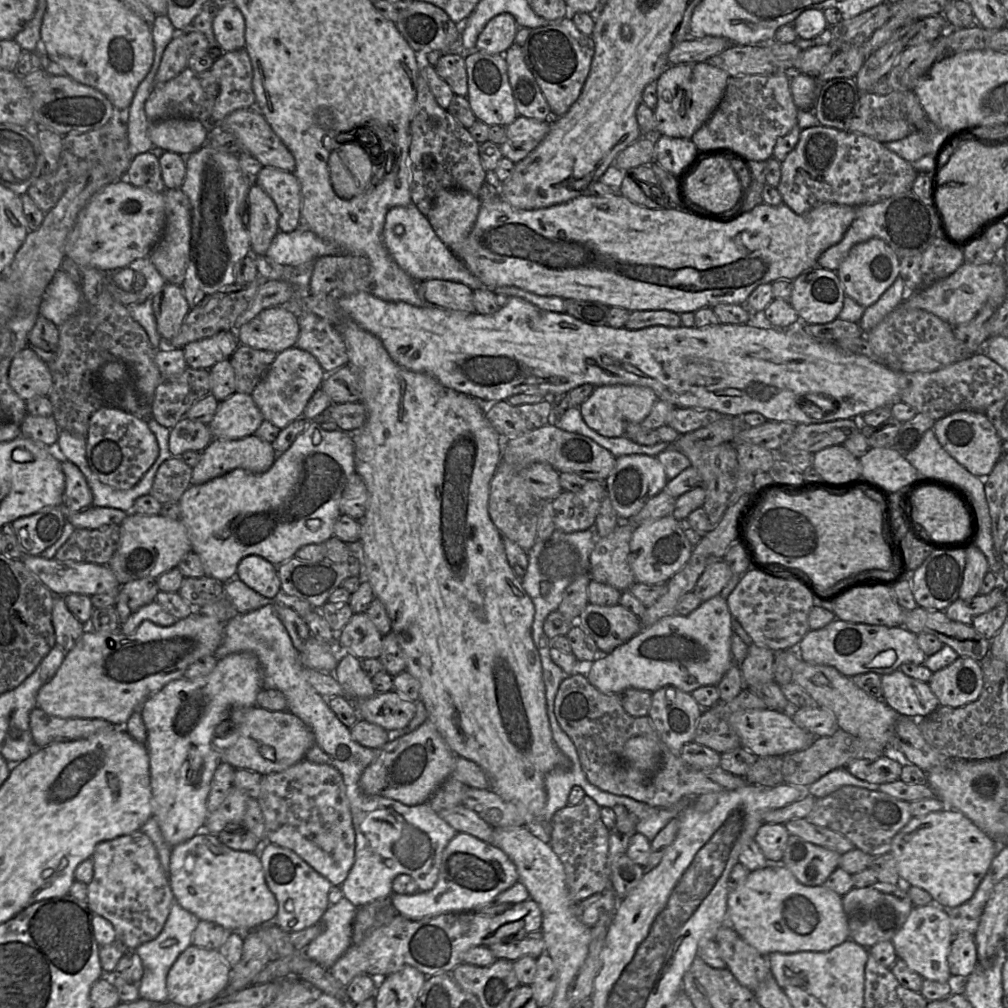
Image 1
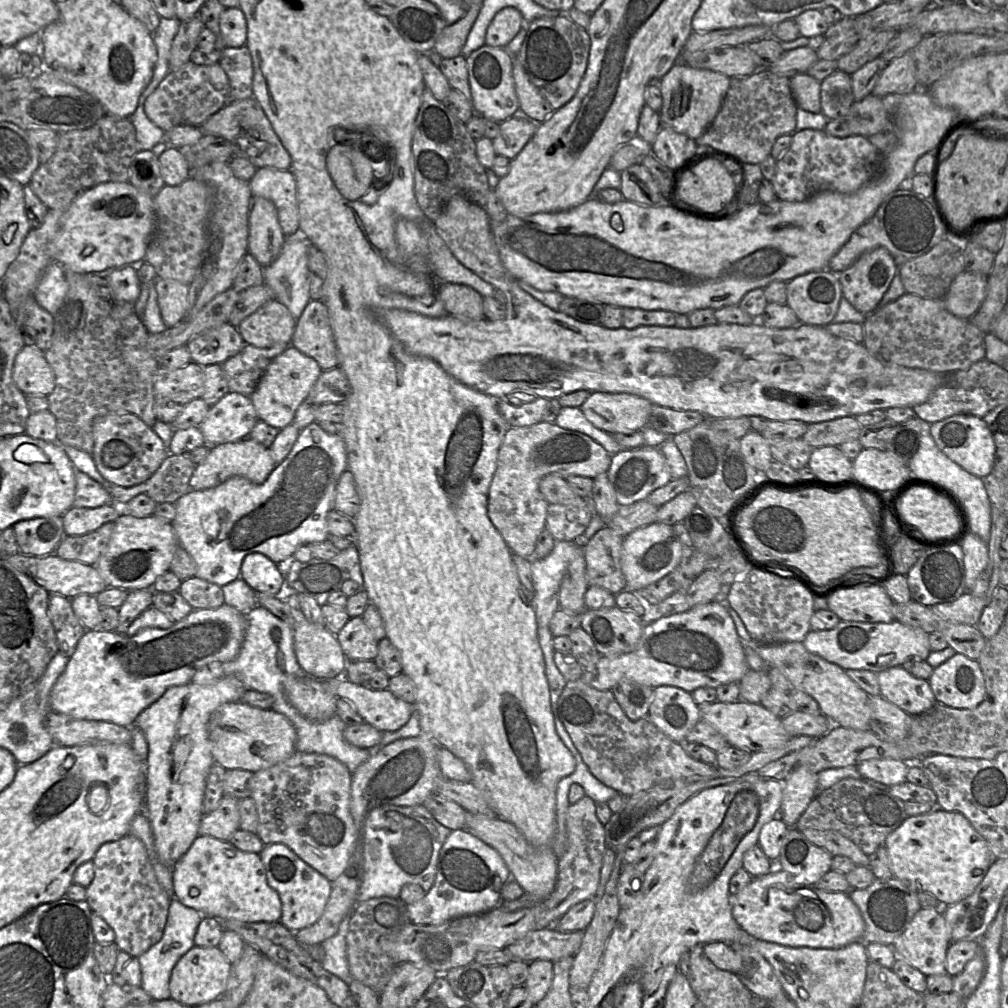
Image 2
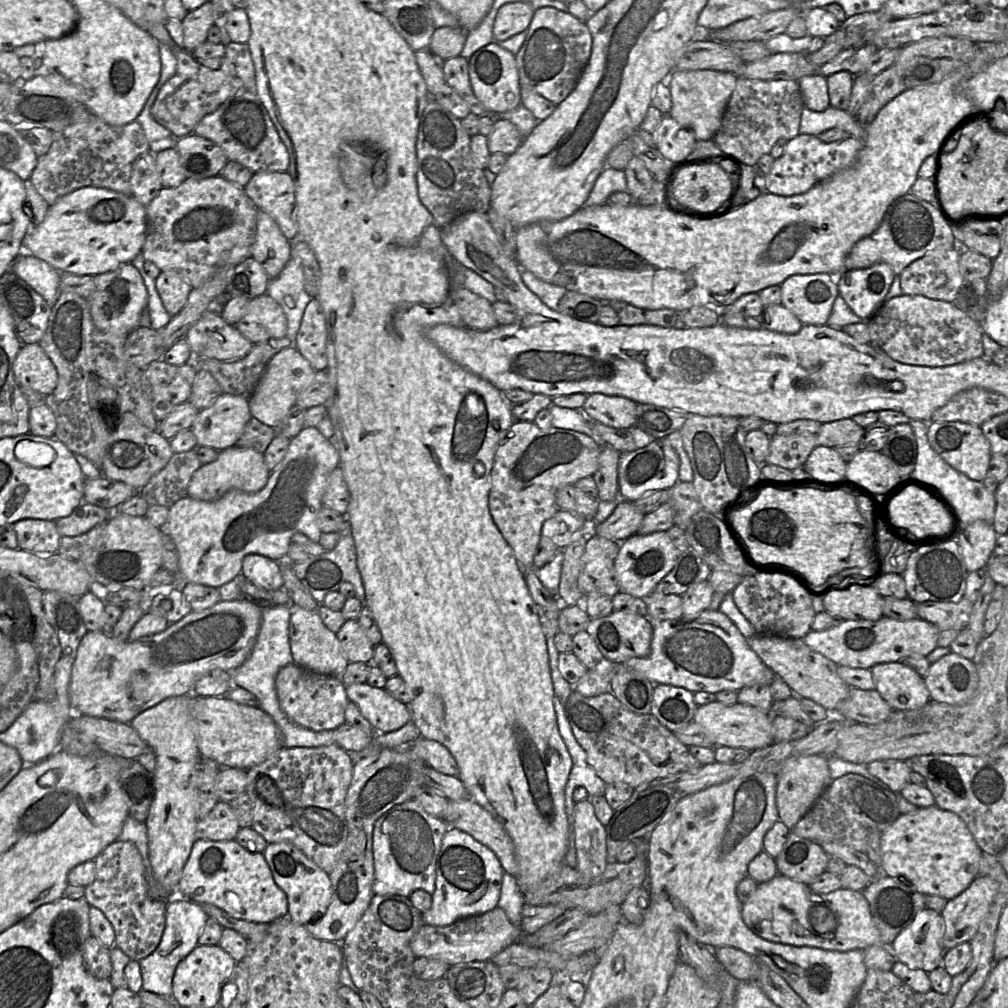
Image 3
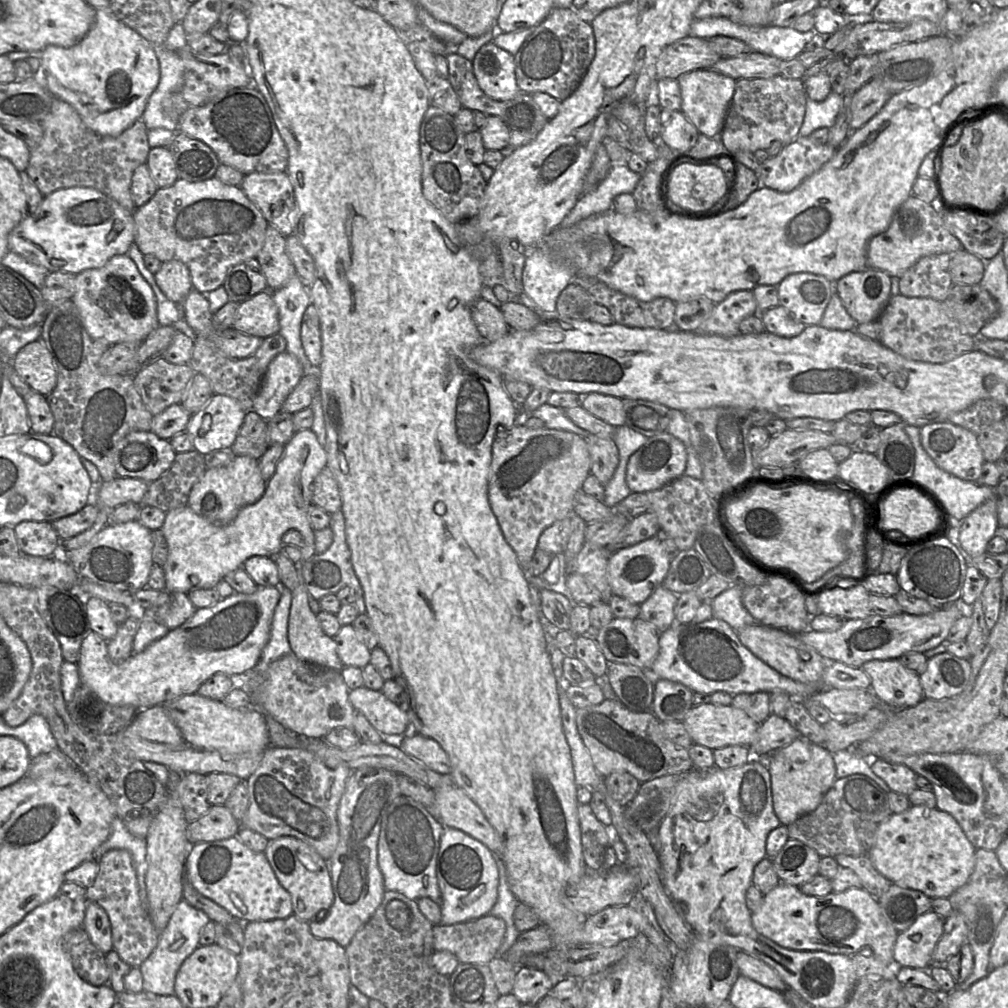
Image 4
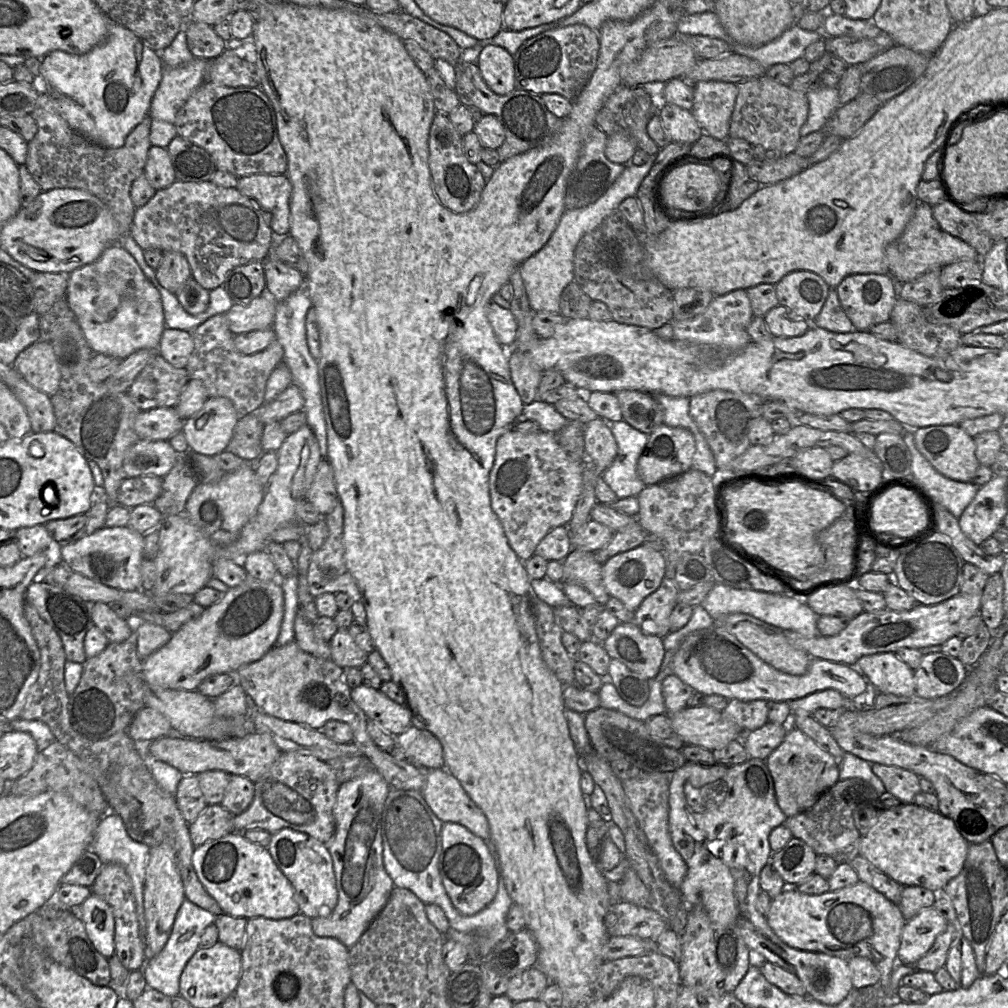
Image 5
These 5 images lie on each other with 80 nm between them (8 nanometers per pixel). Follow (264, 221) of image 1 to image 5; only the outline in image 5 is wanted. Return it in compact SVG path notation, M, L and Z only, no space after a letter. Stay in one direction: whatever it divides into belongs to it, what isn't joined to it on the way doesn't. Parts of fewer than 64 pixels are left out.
M274 247L270 248L269 254L261 261L264 267L265 279L266 279L266 292L275 300L279 302L288 298L295 291L305 288L305 275L301 274L294 267L278 260L271 252Z

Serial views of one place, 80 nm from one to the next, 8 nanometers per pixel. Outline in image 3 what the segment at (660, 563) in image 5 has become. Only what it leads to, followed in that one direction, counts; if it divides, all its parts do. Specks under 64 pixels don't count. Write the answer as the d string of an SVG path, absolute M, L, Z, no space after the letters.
M666 531L647 535L634 534L620 544L614 561L614 572L619 591L634 597L645 599L655 586L673 568L679 552Z

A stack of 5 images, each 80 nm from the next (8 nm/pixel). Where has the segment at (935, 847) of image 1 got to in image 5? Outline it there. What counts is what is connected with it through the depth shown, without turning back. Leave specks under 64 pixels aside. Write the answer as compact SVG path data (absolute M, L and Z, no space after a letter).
M906 801L897 810L882 812L873 827L862 836L859 856L864 857L875 868L903 887L923 887L939 894L962 871L968 848L969 843L961 835L952 819L942 815L939 811L925 808L917 801Z

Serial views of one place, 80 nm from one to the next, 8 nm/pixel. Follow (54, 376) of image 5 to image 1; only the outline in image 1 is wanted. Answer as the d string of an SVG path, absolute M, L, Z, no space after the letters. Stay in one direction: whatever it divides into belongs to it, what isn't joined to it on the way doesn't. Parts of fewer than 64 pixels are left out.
M28 346L13 358L8 381L11 388L25 401L36 396L48 396L52 388L48 365Z

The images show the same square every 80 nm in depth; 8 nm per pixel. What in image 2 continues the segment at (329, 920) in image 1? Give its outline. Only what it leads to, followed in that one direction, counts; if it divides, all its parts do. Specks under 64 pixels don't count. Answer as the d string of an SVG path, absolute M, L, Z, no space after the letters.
M350 916L345 917L332 937L323 941L320 945L324 950L321 965L324 969L350 984L354 979L351 976L348 964L346 938L349 931Z

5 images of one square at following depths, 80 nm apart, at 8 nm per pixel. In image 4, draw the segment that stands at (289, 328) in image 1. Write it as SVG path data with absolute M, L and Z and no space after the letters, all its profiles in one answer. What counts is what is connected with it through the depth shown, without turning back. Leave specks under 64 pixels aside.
M268 289L239 303L232 328L259 338L279 333L278 309Z

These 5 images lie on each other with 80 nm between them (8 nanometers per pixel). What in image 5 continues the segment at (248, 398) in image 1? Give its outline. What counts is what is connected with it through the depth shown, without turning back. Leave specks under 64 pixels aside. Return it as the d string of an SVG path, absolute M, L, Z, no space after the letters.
M209 397L204 406L184 421L182 432L189 451L215 456L226 450L239 417L226 397Z

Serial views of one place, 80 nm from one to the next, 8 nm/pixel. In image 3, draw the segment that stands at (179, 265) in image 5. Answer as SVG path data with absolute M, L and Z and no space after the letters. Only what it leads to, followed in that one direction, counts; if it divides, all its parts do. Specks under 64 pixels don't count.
M161 271L155 279L155 287L171 317L176 316L185 306L192 290L190 284L175 271Z

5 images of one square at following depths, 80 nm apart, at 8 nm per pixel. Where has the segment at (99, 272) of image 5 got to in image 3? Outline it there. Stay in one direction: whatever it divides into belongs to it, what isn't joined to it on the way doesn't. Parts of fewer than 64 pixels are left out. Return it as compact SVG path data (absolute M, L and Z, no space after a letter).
M132 263L114 271L94 275L95 291L87 298L95 327L104 333L129 334L138 328L140 312L147 307L148 293L143 279Z

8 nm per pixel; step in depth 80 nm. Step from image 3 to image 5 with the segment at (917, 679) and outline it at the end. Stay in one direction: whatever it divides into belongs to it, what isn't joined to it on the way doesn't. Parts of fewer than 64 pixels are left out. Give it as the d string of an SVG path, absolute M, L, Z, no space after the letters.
M896 653L865 655L857 661L857 664L878 692L896 696L916 694L914 670Z

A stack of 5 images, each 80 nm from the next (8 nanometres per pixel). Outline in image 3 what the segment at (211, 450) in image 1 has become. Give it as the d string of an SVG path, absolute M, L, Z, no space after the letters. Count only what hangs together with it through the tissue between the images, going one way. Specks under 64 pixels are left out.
M234 446L220 451L215 461L202 465L193 473L187 495L196 500L215 501L233 489L255 493L266 485L270 474L271 471L265 464L263 453Z

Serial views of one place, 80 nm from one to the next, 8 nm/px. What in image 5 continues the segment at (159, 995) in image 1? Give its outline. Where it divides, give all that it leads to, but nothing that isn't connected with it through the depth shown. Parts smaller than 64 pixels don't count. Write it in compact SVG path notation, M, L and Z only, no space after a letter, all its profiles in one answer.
M187 898L183 901L173 924L170 936L162 951L147 960L143 967L143 975L147 988L152 988L162 994L174 997L179 994L180 976L195 952L201 947L200 940L205 928L214 924L217 916L197 906Z

